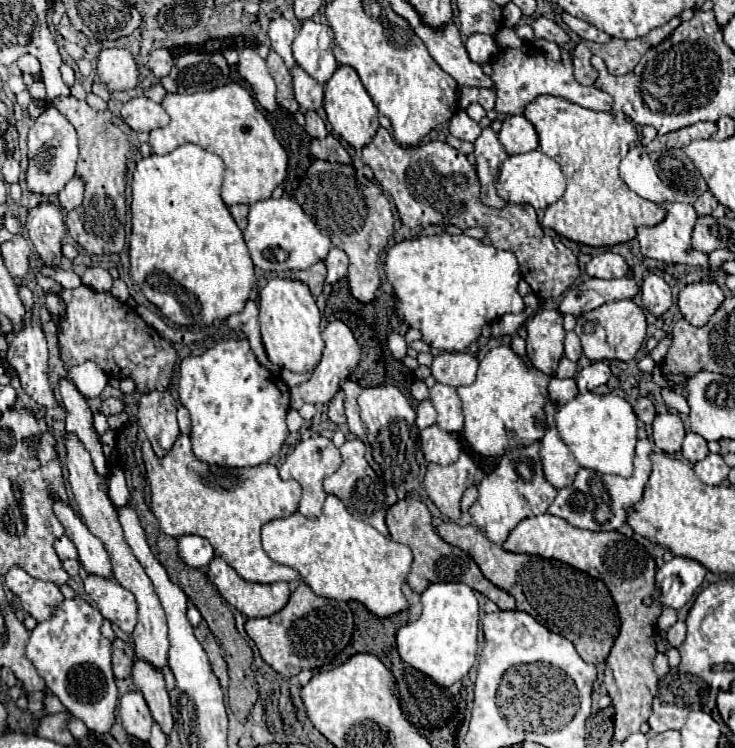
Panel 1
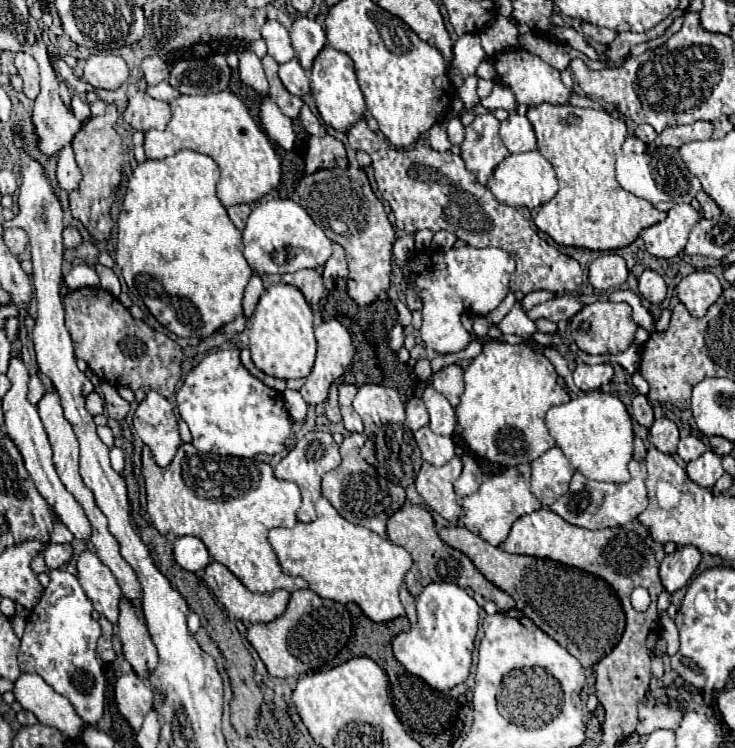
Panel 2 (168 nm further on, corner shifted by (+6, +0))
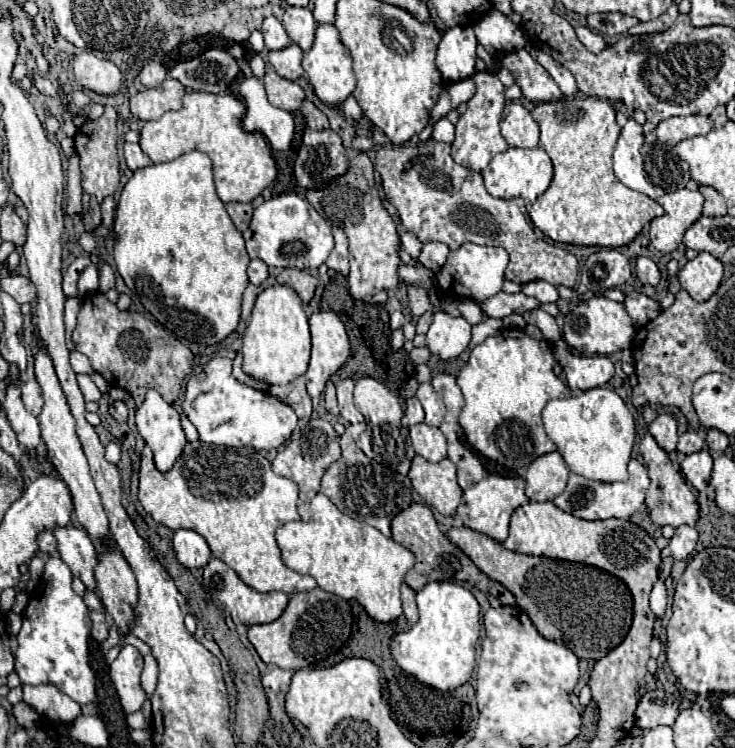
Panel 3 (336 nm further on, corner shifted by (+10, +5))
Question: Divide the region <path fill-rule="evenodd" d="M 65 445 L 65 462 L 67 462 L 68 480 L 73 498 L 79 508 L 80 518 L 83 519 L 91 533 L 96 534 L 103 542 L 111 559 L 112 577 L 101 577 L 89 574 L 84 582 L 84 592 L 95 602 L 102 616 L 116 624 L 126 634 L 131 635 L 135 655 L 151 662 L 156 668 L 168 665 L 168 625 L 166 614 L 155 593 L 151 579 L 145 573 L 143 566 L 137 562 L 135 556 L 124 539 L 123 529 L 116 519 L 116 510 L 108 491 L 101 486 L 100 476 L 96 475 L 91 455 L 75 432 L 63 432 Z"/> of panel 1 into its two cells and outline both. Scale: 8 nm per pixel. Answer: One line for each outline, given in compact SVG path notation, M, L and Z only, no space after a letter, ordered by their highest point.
M63 432L65 445L65 462L67 462L68 480L73 493L73 498L79 508L80 518L83 519L91 533L96 534L103 542L107 553L109 553L112 565L112 578L117 580L123 588L127 588L135 596L137 603L137 625L132 633L131 643L134 645L135 655L138 658L151 662L156 668L166 667L168 665L168 650L170 642L168 639L168 625L166 614L155 593L151 579L145 573L143 566L137 562L135 556L124 539L123 529L121 529L119 520L116 519L116 510L113 501L108 496L108 491L101 486L100 476L96 475L95 466L93 466L91 455L85 449L85 445L75 432Z
M89 574L83 582L84 592L95 602L102 616L132 635L138 615L133 593L112 577Z

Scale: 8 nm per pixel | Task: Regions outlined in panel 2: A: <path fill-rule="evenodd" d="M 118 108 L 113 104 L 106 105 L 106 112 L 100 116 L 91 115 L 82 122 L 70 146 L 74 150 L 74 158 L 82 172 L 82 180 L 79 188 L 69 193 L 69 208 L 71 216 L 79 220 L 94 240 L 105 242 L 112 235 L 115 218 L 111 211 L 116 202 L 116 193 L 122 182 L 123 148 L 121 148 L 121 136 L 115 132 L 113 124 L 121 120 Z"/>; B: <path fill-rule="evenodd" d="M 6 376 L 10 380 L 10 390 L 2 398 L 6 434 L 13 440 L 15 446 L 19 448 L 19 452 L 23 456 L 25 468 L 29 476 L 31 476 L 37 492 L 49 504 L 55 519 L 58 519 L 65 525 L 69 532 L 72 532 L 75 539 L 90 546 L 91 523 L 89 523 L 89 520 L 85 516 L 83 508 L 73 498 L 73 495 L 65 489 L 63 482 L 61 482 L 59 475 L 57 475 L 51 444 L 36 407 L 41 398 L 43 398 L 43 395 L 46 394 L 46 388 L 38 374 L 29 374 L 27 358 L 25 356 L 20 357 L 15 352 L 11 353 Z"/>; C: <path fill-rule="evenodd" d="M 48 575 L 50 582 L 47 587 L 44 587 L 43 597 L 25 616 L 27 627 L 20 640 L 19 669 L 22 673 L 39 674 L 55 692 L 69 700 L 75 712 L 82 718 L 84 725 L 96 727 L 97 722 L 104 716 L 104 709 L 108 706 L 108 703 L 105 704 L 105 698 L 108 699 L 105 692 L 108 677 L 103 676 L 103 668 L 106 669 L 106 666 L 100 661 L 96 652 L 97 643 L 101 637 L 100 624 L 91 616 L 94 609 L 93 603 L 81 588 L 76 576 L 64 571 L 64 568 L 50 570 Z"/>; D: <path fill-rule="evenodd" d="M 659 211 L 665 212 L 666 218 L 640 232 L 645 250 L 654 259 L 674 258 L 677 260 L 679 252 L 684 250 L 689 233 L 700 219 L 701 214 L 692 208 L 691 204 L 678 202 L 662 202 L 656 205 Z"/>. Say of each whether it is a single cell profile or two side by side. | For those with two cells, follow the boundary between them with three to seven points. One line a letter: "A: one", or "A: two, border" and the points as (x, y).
A: one
B: two, border (29, 374), (26, 398), (35, 405)
C: one
D: one

